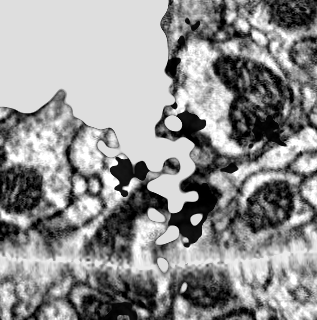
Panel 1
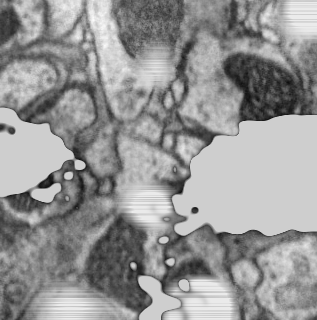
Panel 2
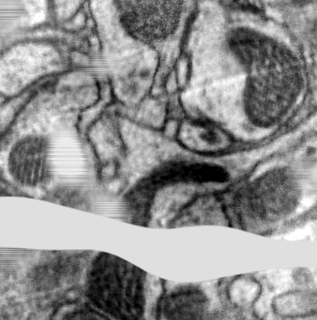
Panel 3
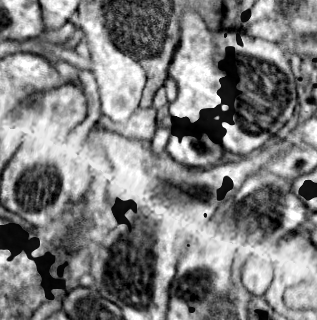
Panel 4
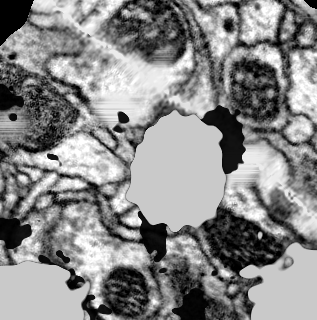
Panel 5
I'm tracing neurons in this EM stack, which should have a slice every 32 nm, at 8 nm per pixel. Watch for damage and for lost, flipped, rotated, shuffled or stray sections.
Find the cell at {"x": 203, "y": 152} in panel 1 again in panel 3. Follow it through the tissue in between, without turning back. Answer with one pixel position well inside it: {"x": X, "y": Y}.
{"x": 203, "y": 139}

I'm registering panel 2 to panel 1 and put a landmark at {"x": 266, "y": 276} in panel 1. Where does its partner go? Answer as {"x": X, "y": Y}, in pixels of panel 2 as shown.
{"x": 256, "y": 279}

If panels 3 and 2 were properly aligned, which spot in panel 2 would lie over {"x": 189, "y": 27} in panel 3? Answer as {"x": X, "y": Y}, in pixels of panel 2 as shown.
{"x": 184, "y": 57}

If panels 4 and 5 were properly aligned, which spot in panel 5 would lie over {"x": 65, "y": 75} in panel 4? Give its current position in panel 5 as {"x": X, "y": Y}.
{"x": 52, "y": 203}

